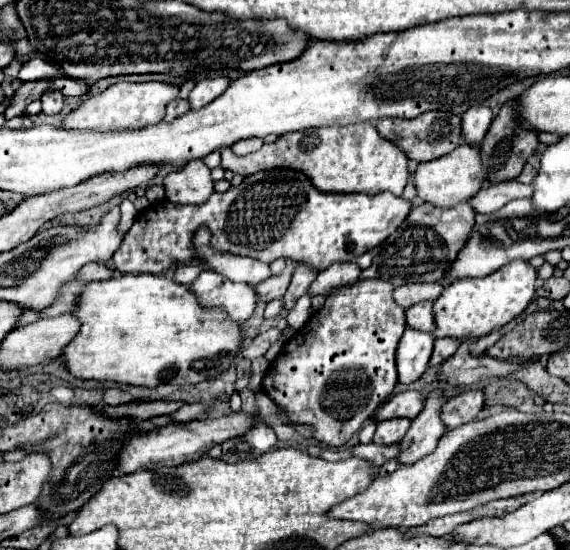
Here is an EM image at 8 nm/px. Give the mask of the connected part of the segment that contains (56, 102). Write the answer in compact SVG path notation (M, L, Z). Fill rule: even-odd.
M50 87L50 89L40 97L40 101L42 101L42 111L44 111L46 115L56 115L56 113L60 113L60 109L62 109L62 93L60 93L58 89L54 89L54 87Z

